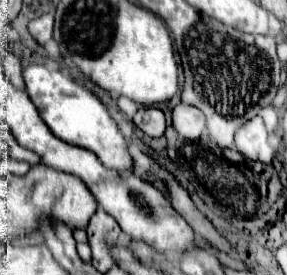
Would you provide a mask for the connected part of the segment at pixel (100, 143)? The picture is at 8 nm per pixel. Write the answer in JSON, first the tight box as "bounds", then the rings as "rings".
{"bounds":[22,65,134,173],"rings":[[[28,65],[22,75],[32,103],[36,103],[40,117],[50,127],[50,131],[58,135],[58,139],[92,151],[106,169],[118,173],[132,173],[134,161],[128,151],[128,143],[116,121],[110,117],[106,105],[94,93],[90,93],[70,77],[62,75],[60,71],[48,71],[44,65]]]}

